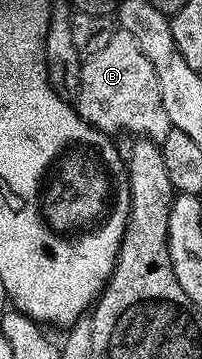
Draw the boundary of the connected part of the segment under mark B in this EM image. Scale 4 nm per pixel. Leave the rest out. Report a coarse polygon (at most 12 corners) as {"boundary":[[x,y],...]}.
{"boundary":[[121,27],[83,60],[76,108],[101,133],[160,143],[156,67]]}

